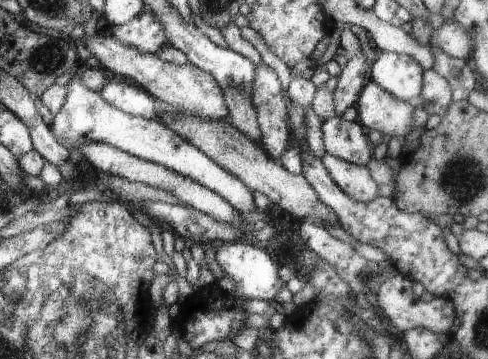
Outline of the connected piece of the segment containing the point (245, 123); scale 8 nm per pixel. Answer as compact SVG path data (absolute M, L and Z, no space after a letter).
M236 87L223 89L223 93L229 110L229 123L246 137L260 144L261 130L257 121L257 110L250 97Z

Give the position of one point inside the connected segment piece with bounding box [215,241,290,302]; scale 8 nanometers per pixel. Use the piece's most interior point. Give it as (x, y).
(255, 274)

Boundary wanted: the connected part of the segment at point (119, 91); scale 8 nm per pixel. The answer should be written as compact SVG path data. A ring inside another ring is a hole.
M109 77L106 86L102 88L100 94L106 102L116 106L122 112L154 119L158 115L156 111L156 98L148 90L138 88L137 86L128 86L120 79L115 82Z

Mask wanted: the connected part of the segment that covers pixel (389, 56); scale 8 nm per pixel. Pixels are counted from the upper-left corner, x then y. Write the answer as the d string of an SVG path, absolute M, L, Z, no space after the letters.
M381 51L370 69L370 80L403 101L419 101L424 84L424 66L405 54Z

